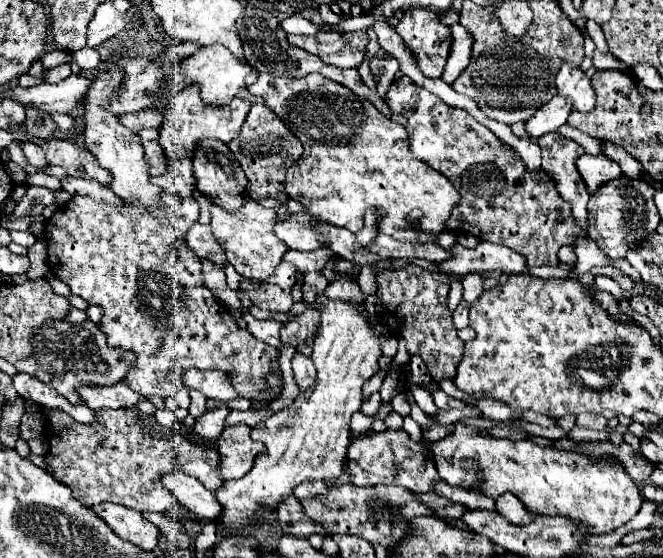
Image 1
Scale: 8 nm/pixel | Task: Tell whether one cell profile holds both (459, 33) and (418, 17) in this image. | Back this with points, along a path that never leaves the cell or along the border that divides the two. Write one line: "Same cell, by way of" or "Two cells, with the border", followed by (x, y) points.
Two cells, with the border (441, 78), (444, 67), (446, 66), (448, 60), (448, 55), (450, 52), (452, 42), (452, 36), (449, 27)

